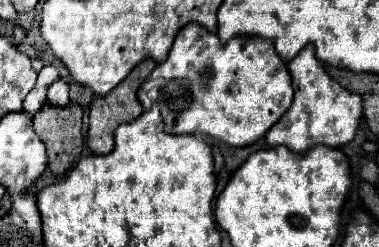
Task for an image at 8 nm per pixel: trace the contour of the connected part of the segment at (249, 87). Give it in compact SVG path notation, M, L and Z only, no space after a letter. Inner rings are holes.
M187 24L177 34L167 60L157 64L143 82L139 100L143 108L145 104L159 104L165 130L171 134L207 134L231 146L247 146L257 142L289 110L293 102L293 86L287 64L277 56L273 40L239 36L221 44L217 34L201 24Z

